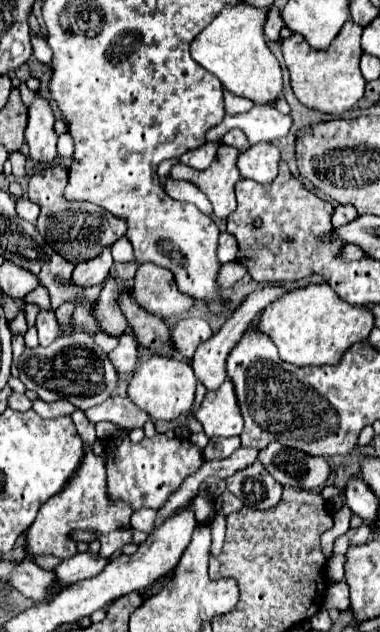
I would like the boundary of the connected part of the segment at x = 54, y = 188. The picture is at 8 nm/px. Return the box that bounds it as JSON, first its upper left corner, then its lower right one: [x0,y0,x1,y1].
[27,164,127,264]

